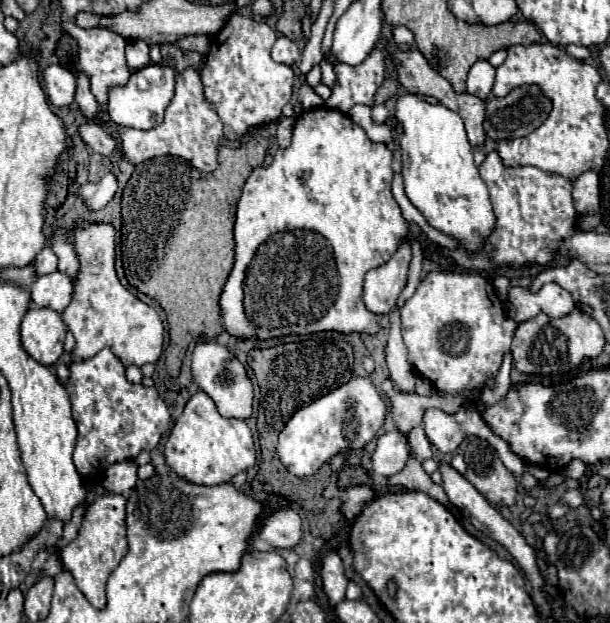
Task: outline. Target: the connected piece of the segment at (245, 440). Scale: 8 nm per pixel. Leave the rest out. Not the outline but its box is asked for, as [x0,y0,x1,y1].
[164,391,256,485]

